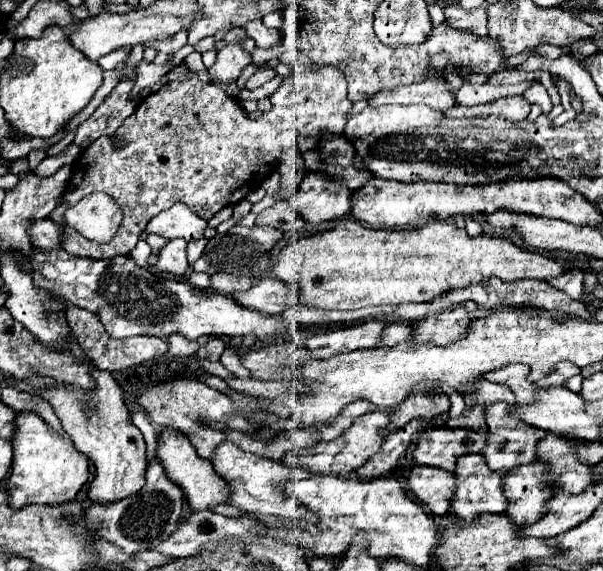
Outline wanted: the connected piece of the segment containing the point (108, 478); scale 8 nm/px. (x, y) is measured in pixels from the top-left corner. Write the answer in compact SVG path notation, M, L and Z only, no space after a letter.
M98 369L92 371L92 377L96 379L96 387L92 391L56 387L40 391L40 395L44 395L44 399L48 399L54 407L64 431L72 435L76 451L84 453L96 467L94 481L88 489L88 499L92 503L116 503L144 487L144 473L148 469L146 443L140 429L134 427L128 417L128 409L122 403L122 391L114 377Z

